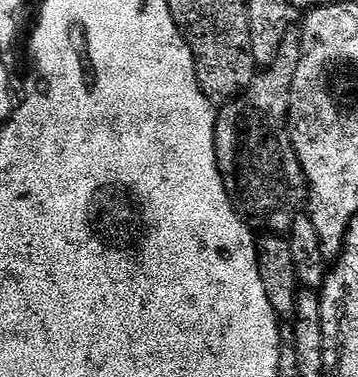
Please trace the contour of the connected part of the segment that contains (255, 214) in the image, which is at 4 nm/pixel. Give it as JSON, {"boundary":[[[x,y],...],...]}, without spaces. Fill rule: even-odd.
{"boundary":[[[288,32],[281,40],[281,48],[275,59],[256,73],[255,78],[243,93],[218,107],[215,119],[215,155],[225,184],[225,192],[235,205],[235,211],[248,226],[271,236],[288,233],[305,202],[307,180],[297,160],[297,152],[291,147],[291,134],[287,131],[287,111],[291,108],[291,85],[297,72],[297,64],[305,57],[301,38],[295,32]]]}

